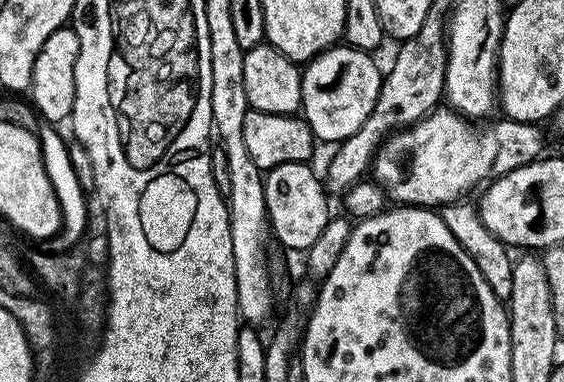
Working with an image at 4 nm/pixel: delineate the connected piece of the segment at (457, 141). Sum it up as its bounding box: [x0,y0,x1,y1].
[371,109,545,209]

